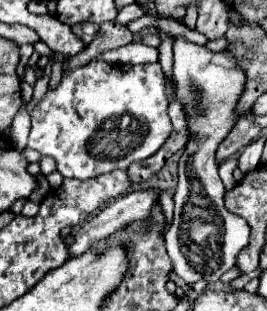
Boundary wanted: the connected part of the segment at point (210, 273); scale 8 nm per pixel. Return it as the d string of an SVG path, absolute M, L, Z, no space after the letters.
M176 38L172 80L176 86L176 100L182 104L182 110L186 114L190 138L178 164L174 218L164 236L166 250L174 264L174 272L186 284L194 284L198 280L214 284L226 270L236 264L236 256L240 248L248 244L250 236L246 220L230 214L224 208L226 190L218 176L218 166L214 160L216 148L236 124L234 108L244 92L246 74L236 64L236 58L230 52L216 54L206 46Z

